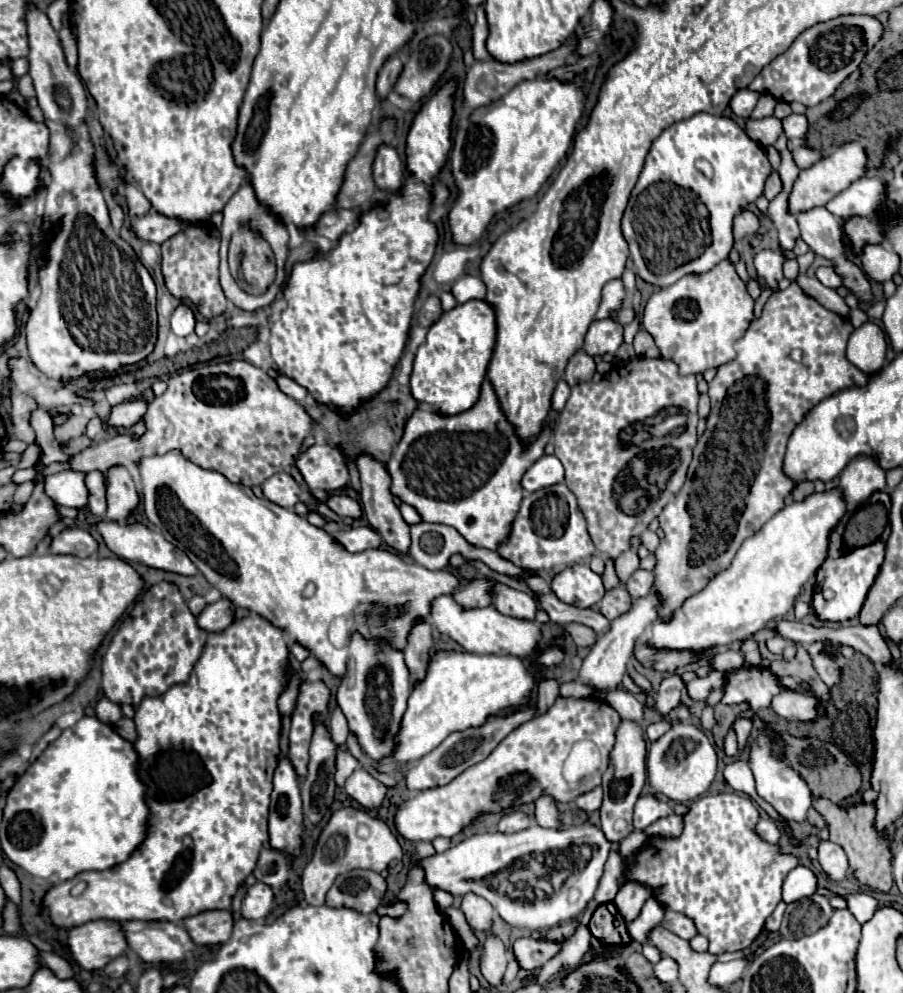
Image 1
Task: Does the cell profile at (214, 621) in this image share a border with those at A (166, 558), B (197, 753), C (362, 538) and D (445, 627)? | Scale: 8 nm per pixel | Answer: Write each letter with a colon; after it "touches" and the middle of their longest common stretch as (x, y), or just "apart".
A: apart
B: touches (221, 630)
C: apart
D: apart

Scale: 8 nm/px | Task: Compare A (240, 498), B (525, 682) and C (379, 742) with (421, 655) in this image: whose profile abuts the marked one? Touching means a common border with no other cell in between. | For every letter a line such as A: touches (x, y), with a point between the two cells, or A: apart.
A: touches (411, 631)
B: touches (424, 674)
C: touches (407, 669)

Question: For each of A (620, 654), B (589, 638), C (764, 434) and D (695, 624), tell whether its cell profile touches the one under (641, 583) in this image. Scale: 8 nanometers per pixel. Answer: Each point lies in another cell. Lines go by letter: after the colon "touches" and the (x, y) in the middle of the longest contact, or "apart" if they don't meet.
A: touches (643, 596)
B: apart
C: touches (653, 581)
D: apart

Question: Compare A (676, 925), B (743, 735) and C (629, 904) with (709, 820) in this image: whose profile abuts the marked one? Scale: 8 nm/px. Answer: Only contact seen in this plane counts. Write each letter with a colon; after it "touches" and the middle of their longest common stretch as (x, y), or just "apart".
A: touches (685, 916)
B: apart
C: touches (639, 883)

